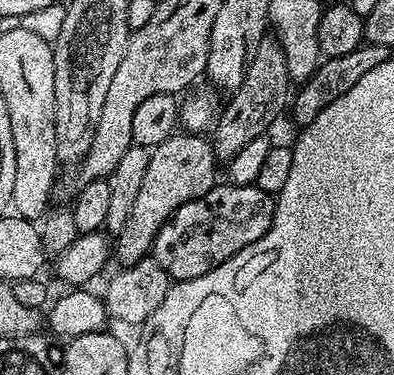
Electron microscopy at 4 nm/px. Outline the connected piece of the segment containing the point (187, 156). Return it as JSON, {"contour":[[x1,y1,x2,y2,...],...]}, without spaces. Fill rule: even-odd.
{"contour":[[176,132,159,146,154,147,148,156,148,167,145,176,142,177,142,185,138,191,137,200,134,201,133,208,130,209,129,218,119,233,114,235,114,257,116,254,123,266,131,266,148,257,157,232,161,232,161,224,165,224,165,220,169,220,169,216,173,216,173,212,177,208,181,208,181,204,205,196,205,192,209,192,216,186,215,166,217,166,217,159,212,143,206,137,195,132]]}

